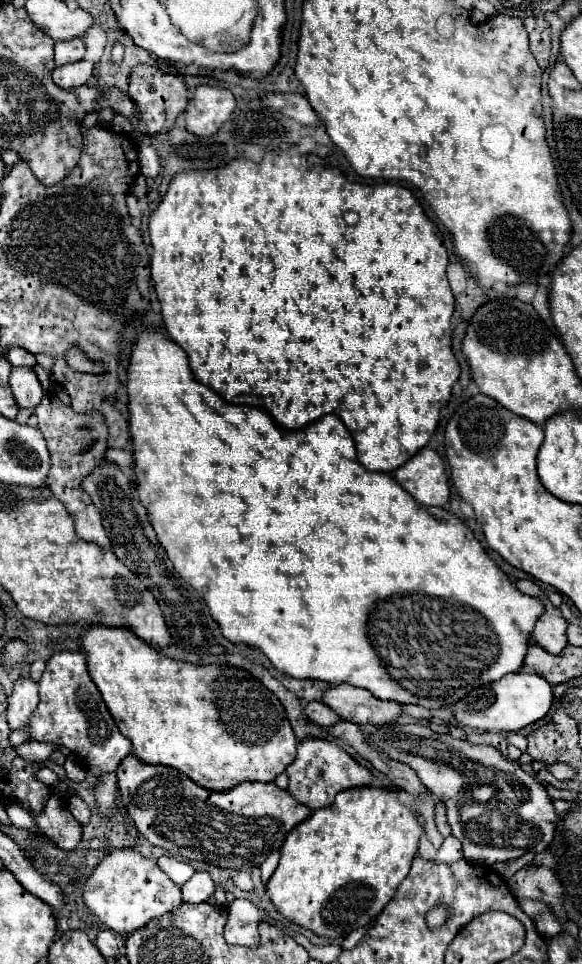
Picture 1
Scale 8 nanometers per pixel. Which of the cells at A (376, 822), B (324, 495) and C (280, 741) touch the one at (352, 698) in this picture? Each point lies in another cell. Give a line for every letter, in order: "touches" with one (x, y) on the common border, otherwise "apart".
A: apart
B: touches (368, 690)
C: apart

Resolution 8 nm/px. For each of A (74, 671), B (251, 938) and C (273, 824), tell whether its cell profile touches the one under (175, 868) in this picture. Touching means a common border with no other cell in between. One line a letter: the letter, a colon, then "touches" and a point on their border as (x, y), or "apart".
A: apart
B: apart
C: touches (177, 857)

